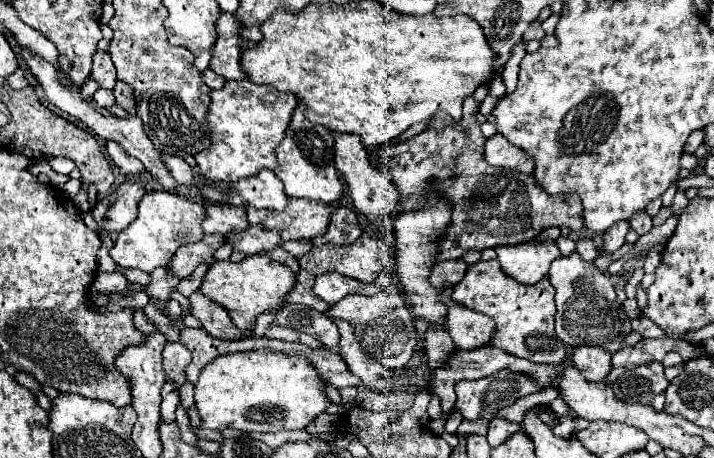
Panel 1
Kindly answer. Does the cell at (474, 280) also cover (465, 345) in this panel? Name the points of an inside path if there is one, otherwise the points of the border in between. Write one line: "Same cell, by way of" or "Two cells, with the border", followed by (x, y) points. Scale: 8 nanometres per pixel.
Two cells, with the border (449, 294), (456, 303), (472, 311), (486, 314), (495, 321), (496, 332), (494, 333), (491, 345)

